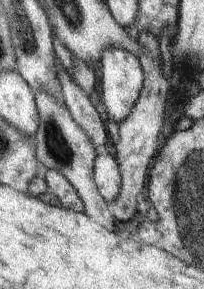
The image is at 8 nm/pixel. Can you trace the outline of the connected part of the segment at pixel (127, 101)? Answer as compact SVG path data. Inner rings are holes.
M109 48L101 56L102 98L107 119L120 124L136 104L144 84L139 58L131 52Z

